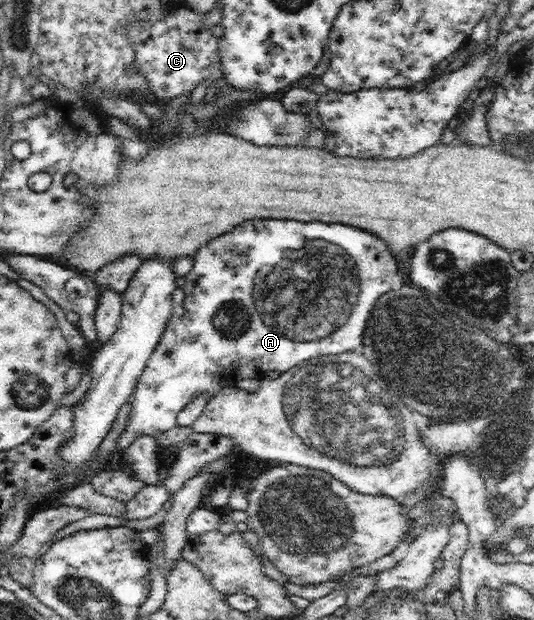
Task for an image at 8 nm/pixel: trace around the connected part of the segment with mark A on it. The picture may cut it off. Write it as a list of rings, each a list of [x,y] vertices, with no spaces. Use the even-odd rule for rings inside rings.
[[[250,219],[232,231],[224,233],[222,237],[216,237],[208,242],[208,245],[202,245],[200,249],[193,254],[193,265],[186,277],[186,283],[182,287],[185,293],[185,299],[181,306],[174,309],[168,319],[164,333],[159,339],[154,353],[147,361],[146,367],[139,377],[137,386],[132,393],[133,401],[130,402],[130,411],[128,421],[126,421],[120,435],[118,435],[117,445],[114,446],[111,457],[108,459],[116,465],[125,463],[123,453],[128,451],[128,447],[134,444],[139,437],[157,438],[164,432],[177,426],[177,415],[190,402],[194,401],[201,393],[211,393],[212,396],[218,395],[224,388],[232,388],[236,381],[246,378],[260,379],[266,371],[279,371],[279,373],[292,369],[298,363],[310,360],[312,357],[334,356],[345,351],[356,351],[361,347],[364,335],[365,322],[368,321],[369,314],[372,313],[372,307],[381,295],[388,293],[392,285],[392,275],[398,273],[398,265],[394,254],[388,249],[387,242],[378,235],[370,235],[368,231],[342,225],[342,223],[306,223],[304,221],[292,221],[292,219]]]

